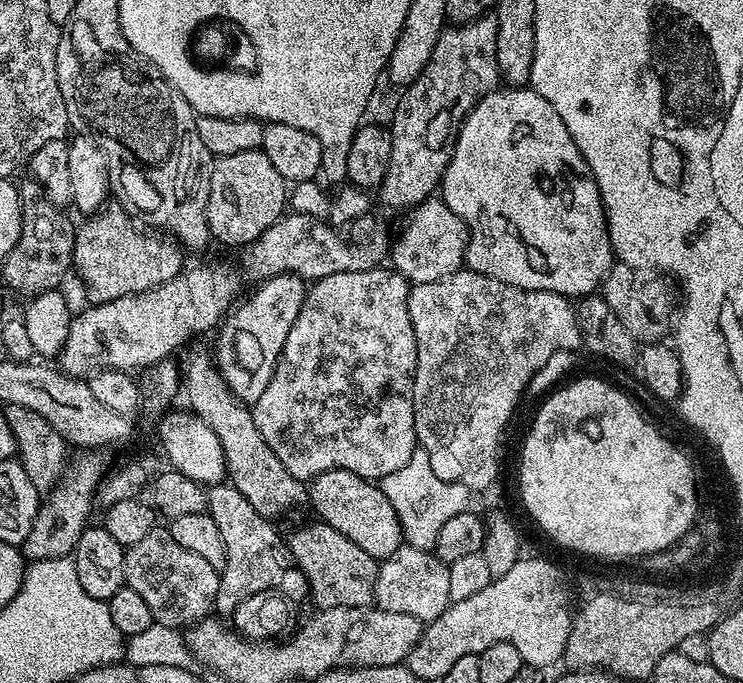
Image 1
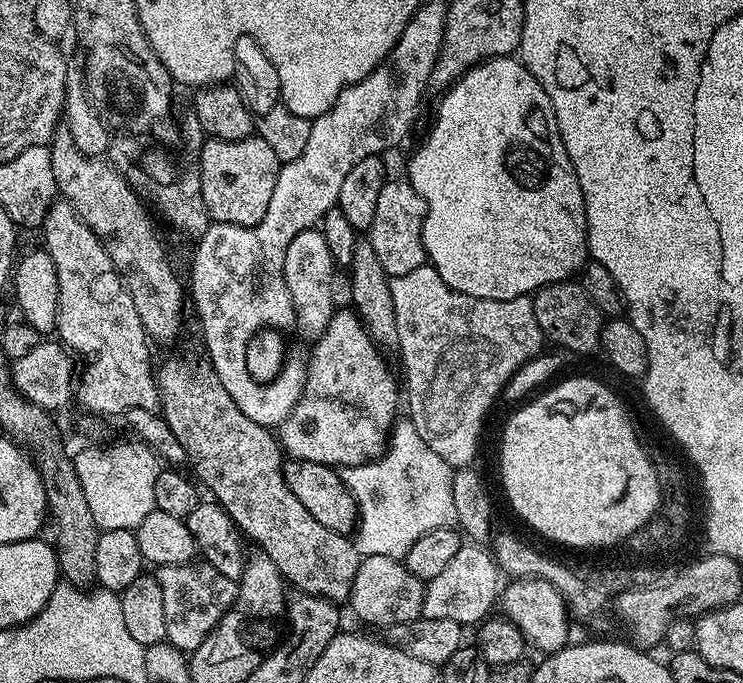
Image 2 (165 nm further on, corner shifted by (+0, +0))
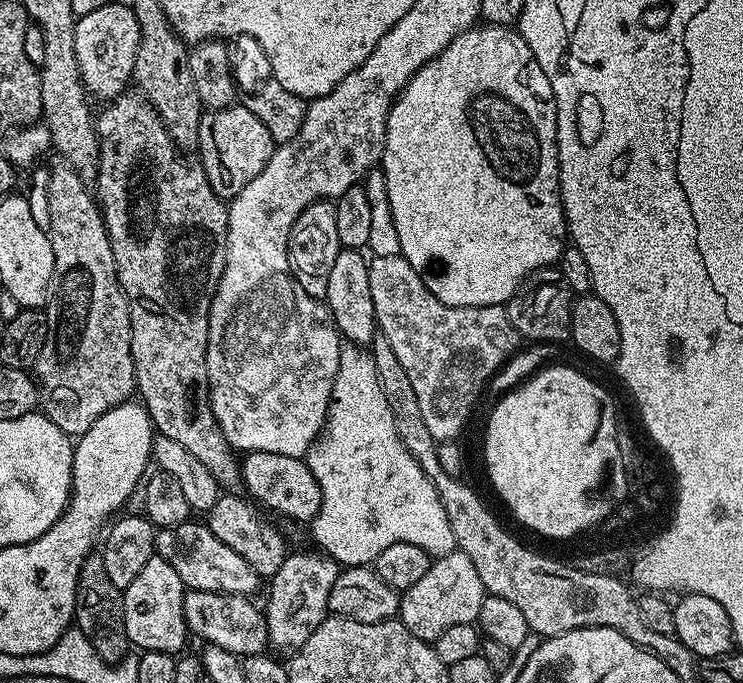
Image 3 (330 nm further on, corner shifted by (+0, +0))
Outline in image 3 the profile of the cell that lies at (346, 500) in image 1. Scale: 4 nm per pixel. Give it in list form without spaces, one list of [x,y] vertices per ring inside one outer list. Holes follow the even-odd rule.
[[[249,452],[242,460],[242,484],[245,489],[248,487],[253,492],[251,495],[261,505],[269,504],[274,511],[292,520],[311,522],[322,506],[322,490],[307,463],[298,456]]]

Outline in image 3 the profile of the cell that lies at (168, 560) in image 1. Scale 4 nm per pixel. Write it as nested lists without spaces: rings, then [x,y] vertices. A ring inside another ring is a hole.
[[[188,590],[184,594],[184,613],[188,631],[193,637],[201,636],[201,641],[222,646],[238,657],[259,656],[269,647],[268,627],[261,609],[252,605],[247,596],[223,596],[220,592],[197,592]]]

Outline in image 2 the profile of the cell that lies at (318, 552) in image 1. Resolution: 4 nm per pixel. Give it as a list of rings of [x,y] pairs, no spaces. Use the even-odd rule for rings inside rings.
[[[199,343],[196,344],[186,345],[181,352],[166,357],[161,364],[159,361],[155,369],[156,388],[160,391],[160,412],[170,430],[174,430],[174,438],[182,442],[182,450],[186,450],[188,455],[187,463],[192,464],[196,471],[195,479],[206,492],[208,487],[207,495],[226,509],[241,533],[251,543],[253,540],[261,553],[269,556],[296,592],[314,594],[333,602],[347,601],[352,594],[354,574],[358,574],[362,559],[360,551],[345,533],[330,530],[322,526],[322,522],[314,522],[310,510],[294,498],[290,486],[286,486],[283,470],[286,460],[273,429],[250,422],[250,418],[238,410],[230,394],[226,394],[226,386],[222,386],[207,351]]]

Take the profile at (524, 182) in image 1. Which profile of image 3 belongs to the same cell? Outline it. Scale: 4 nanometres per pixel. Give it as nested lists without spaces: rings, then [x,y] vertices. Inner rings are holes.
[[[488,24],[466,29],[440,56],[435,56],[408,80],[399,98],[392,104],[386,122],[386,138],[382,167],[386,178],[386,190],[390,198],[390,214],[394,214],[394,230],[398,230],[400,255],[426,282],[426,290],[446,302],[446,306],[501,306],[507,305],[516,289],[533,272],[553,267],[559,261],[569,239],[568,223],[564,217],[564,203],[560,201],[560,163],[556,149],[556,99],[550,90],[550,78],[542,74],[534,50],[526,46],[526,38],[512,26]]]

